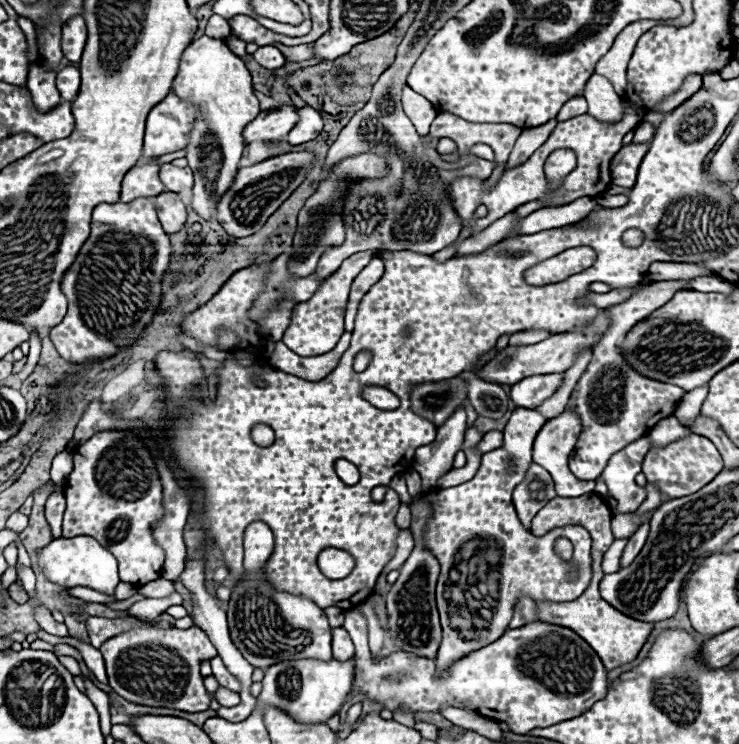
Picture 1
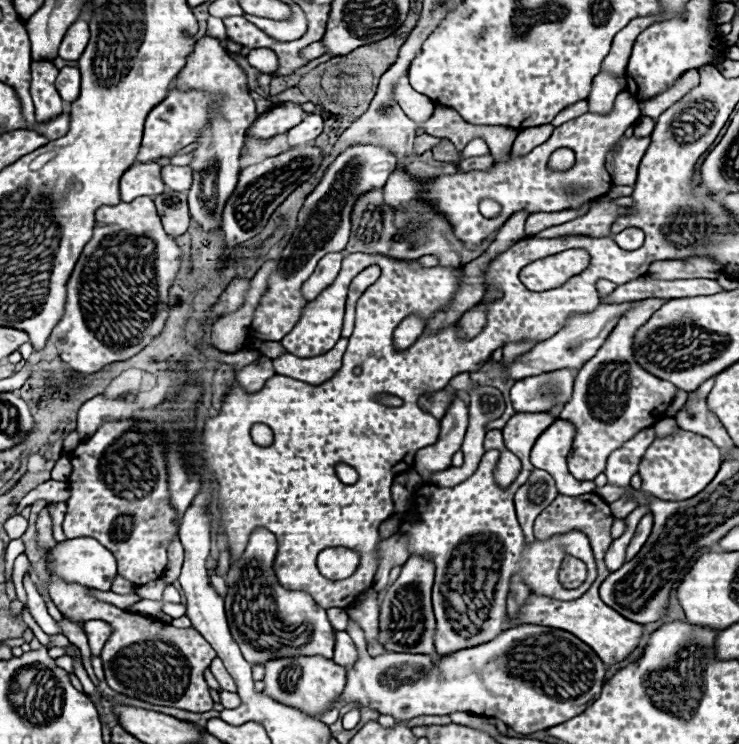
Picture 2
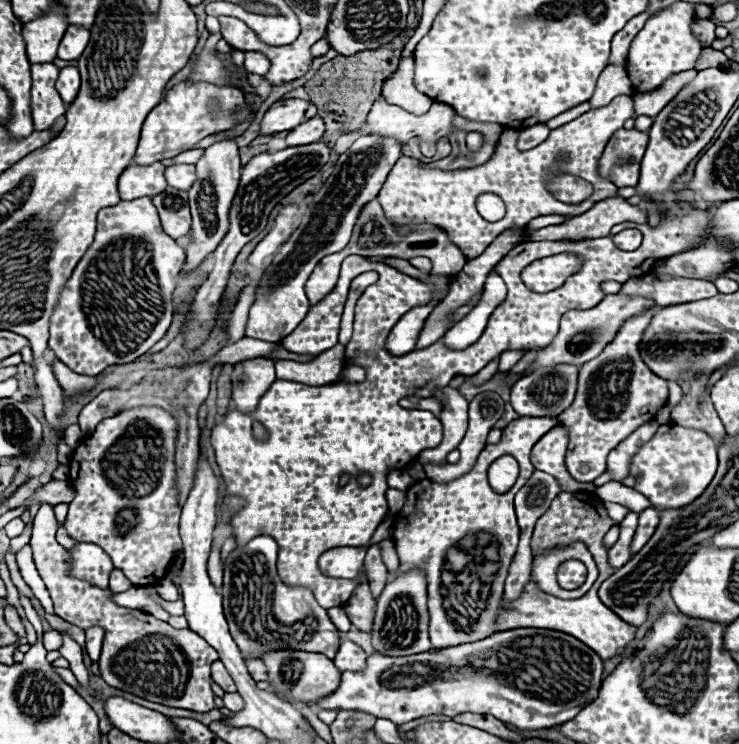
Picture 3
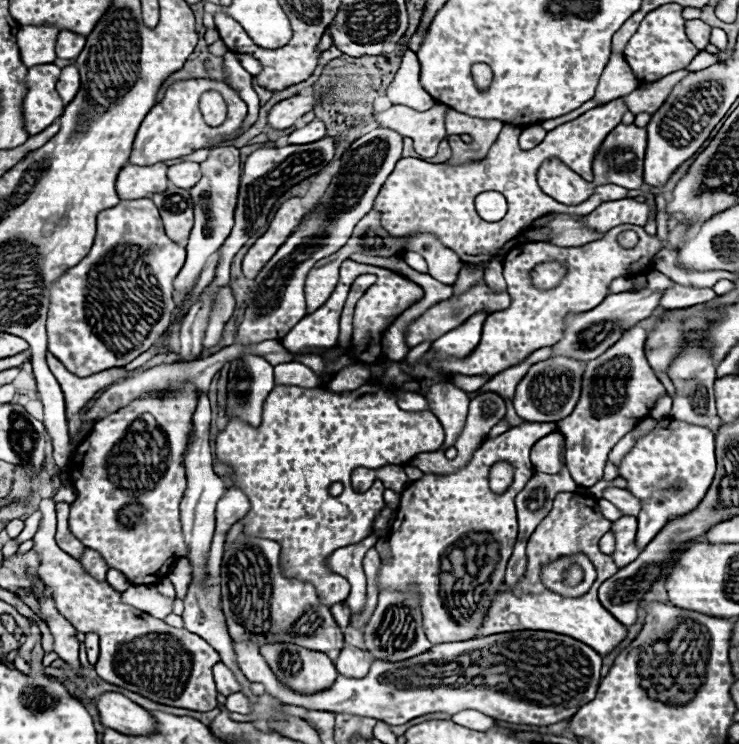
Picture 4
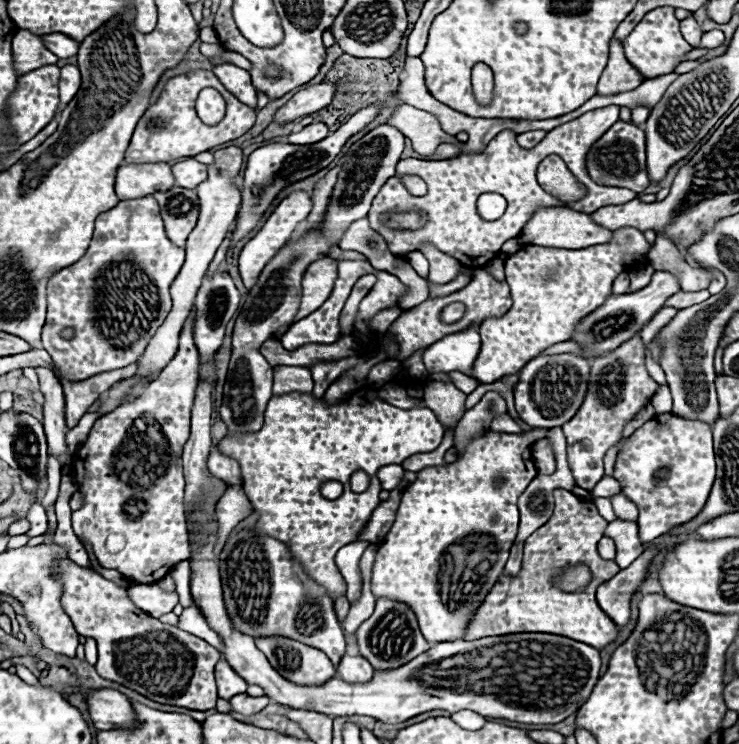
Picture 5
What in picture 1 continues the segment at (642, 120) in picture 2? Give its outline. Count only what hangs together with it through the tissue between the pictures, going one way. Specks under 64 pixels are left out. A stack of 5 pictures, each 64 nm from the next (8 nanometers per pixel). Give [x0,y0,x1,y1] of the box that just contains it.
[634,122,654,144]

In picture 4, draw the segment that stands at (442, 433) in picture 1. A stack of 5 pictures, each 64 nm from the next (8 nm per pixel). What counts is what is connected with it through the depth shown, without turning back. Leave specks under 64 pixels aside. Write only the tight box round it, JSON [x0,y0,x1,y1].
[426,384,468,450]

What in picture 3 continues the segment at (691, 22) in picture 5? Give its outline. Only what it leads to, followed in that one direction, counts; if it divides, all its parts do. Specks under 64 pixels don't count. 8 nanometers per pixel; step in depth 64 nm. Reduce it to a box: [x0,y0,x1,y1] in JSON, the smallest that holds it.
[694,20,716,46]

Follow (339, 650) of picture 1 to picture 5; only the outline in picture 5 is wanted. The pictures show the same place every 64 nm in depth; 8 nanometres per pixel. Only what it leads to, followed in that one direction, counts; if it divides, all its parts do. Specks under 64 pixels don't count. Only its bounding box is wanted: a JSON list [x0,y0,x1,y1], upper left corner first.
[338,654,374,682]

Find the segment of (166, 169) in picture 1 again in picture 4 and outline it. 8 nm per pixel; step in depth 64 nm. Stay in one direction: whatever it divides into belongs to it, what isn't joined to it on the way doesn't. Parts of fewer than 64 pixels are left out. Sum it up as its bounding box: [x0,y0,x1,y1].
[168,162,200,190]

